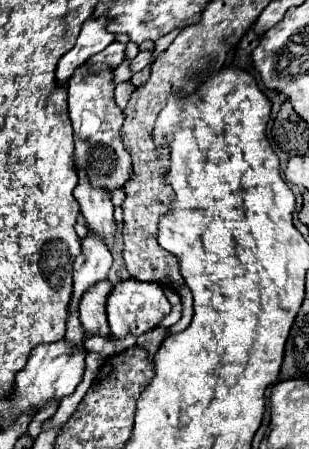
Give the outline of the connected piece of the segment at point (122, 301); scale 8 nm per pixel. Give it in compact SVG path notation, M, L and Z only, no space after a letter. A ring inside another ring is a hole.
M130 278L112 288L106 300L106 312L108 312L108 324L114 338L124 338L128 334L140 336L152 330L170 312L170 302L166 300L162 286L154 282L140 282Z

